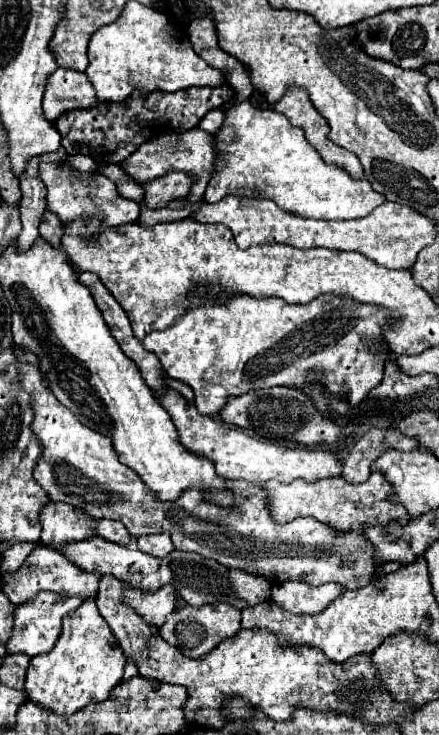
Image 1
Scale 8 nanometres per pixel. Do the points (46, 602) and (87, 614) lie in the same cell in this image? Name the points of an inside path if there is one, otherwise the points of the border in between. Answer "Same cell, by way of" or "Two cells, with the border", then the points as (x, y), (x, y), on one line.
Two cells, with the border (31, 658), (47, 653), (54, 648), (54, 645), (56, 645), (60, 638), (63, 618), (67, 614), (78, 610), (80, 605), (83, 605), (83, 600)

